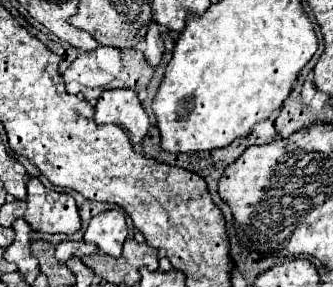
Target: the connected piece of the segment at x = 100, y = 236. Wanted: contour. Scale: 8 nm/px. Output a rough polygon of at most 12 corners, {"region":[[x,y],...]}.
{"region":[[112,209],[92,217],[84,241],[118,257],[126,229],[124,215]]}

